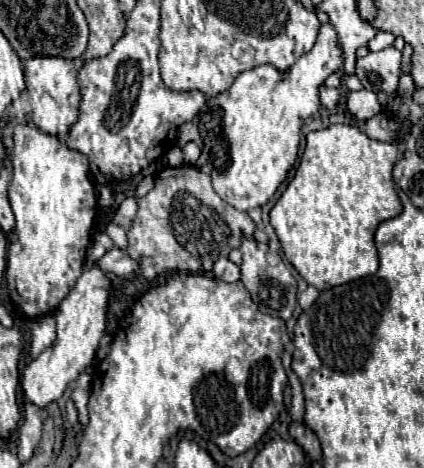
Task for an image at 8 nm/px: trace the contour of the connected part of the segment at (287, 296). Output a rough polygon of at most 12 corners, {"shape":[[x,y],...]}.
{"shape":[[243,237],[241,281],[267,315],[289,319],[293,285],[275,267],[255,239]]}

